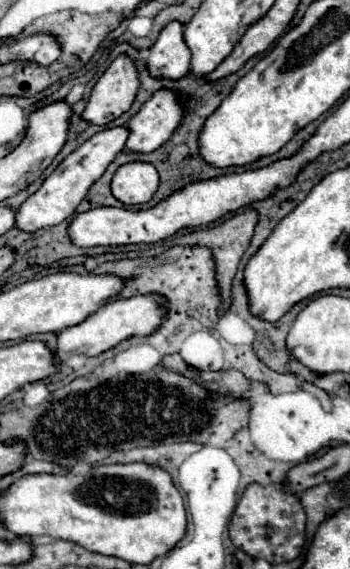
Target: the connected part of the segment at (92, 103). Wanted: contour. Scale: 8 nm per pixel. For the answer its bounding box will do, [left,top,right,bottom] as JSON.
[82,55,136,125]

